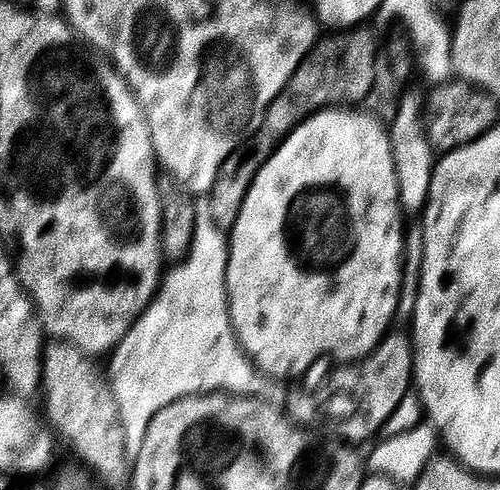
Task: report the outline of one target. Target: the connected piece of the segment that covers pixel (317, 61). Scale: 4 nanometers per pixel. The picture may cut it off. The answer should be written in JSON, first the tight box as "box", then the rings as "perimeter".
{"box":[209,27,375,231],"perimeter":[[[367,27],[339,31],[328,41],[322,41],[312,48],[286,87],[275,96],[246,142],[233,150],[229,159],[225,159],[217,175],[217,183],[213,183],[209,194],[211,217],[217,228],[230,231],[235,226],[253,179],[298,125],[314,118],[319,113],[318,109],[327,109],[330,105],[355,105],[370,95],[375,85],[375,37]]]}

